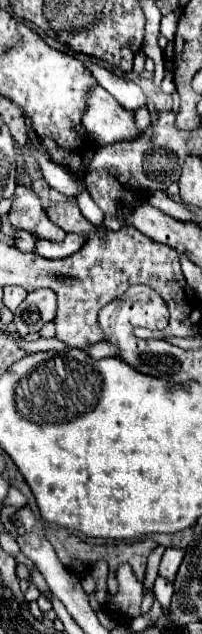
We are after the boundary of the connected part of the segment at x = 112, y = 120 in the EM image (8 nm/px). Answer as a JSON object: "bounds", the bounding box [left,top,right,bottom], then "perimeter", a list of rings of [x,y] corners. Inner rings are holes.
{"bounds":[82,85,138,147],"perimeter":[[[96,85],[88,91],[82,125],[94,145],[102,147],[116,141],[130,141],[138,137],[134,113],[126,111],[104,87]]]}

